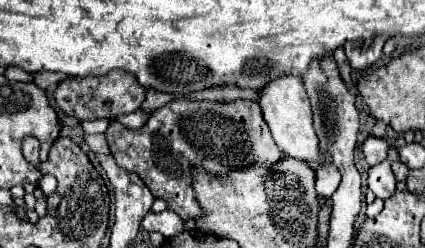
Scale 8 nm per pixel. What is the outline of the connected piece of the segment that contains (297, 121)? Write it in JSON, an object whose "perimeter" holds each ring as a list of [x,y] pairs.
{"perimeter":[[[284,74],[272,82],[268,82],[264,88],[258,90],[258,104],[262,108],[264,120],[272,132],[272,138],[276,146],[284,152],[290,154],[292,158],[304,160],[308,164],[330,164],[328,154],[320,154],[318,150],[318,138],[312,128],[312,110],[310,102],[306,98],[306,90],[302,86],[302,78]]]}

